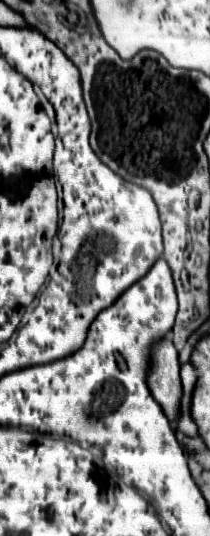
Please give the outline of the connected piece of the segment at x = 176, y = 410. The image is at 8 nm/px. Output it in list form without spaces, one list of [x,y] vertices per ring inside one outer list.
[[[160,340],[152,350],[152,368],[148,376],[148,386],[154,400],[162,406],[166,418],[170,418],[170,426],[176,430],[176,422],[180,418],[180,402],[182,402],[182,386],[180,386],[180,362],[178,352],[172,340]]]

